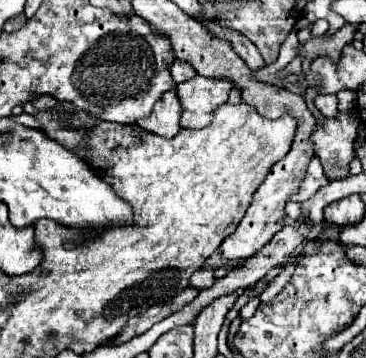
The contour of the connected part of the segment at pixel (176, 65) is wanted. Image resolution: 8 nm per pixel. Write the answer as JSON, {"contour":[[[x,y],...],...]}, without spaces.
{"contour":[[[175,60],[171,66],[169,66],[169,70],[171,70],[171,76],[173,76],[173,80],[175,82],[185,82],[187,78],[193,78],[195,76],[195,70],[185,62],[181,62],[181,60]]]}

